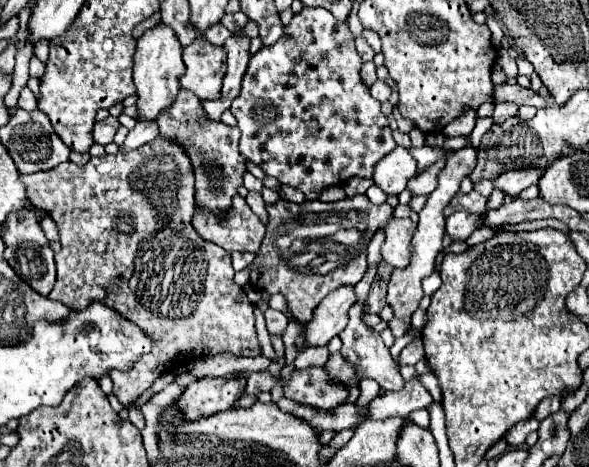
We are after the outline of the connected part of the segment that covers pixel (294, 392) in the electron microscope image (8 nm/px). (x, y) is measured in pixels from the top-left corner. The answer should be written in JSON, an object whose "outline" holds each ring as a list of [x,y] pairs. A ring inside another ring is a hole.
{"outline":[[[309,366],[303,370],[293,370],[291,376],[291,382],[285,386],[285,396],[295,402],[329,410],[337,404],[343,404],[347,398],[343,388],[329,384],[331,378],[323,368]]]}

